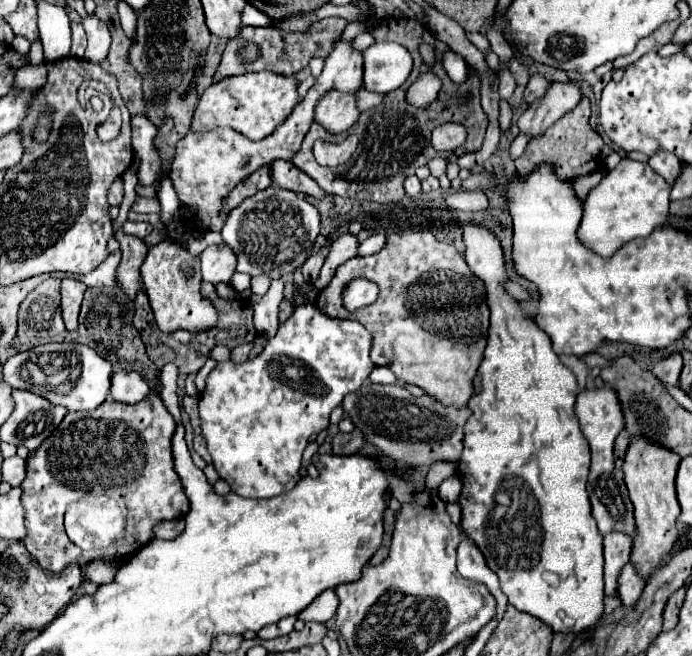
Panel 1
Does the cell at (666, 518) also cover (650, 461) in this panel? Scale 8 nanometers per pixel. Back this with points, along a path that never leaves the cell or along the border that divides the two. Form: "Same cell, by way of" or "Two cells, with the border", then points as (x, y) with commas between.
Same cell, by way of (672, 509)

